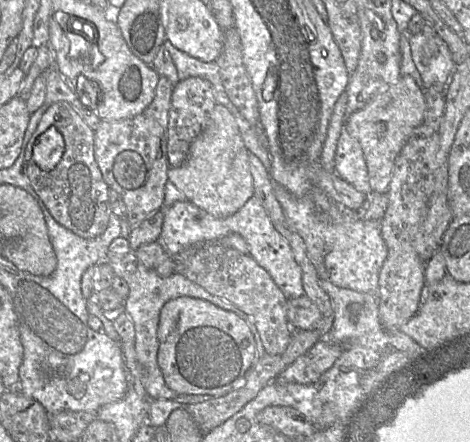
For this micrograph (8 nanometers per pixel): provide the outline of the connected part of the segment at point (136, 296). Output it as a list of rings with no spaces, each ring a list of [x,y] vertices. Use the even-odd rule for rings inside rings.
[[[134,251],[126,253],[120,258],[113,258],[109,262],[114,274],[128,284],[129,296],[124,302],[124,311],[128,314],[135,329],[135,351],[141,364],[141,383],[143,384],[148,397],[155,399],[176,399],[179,394],[171,390],[165,383],[163,374],[159,368],[157,355],[159,349],[158,326],[160,312],[163,306],[170,300],[187,296],[208,301],[207,291],[190,281],[182,272],[175,270],[168,277],[161,277],[156,272],[147,269],[137,258]],[[128,263],[135,265],[135,270],[130,272],[126,269]]]

